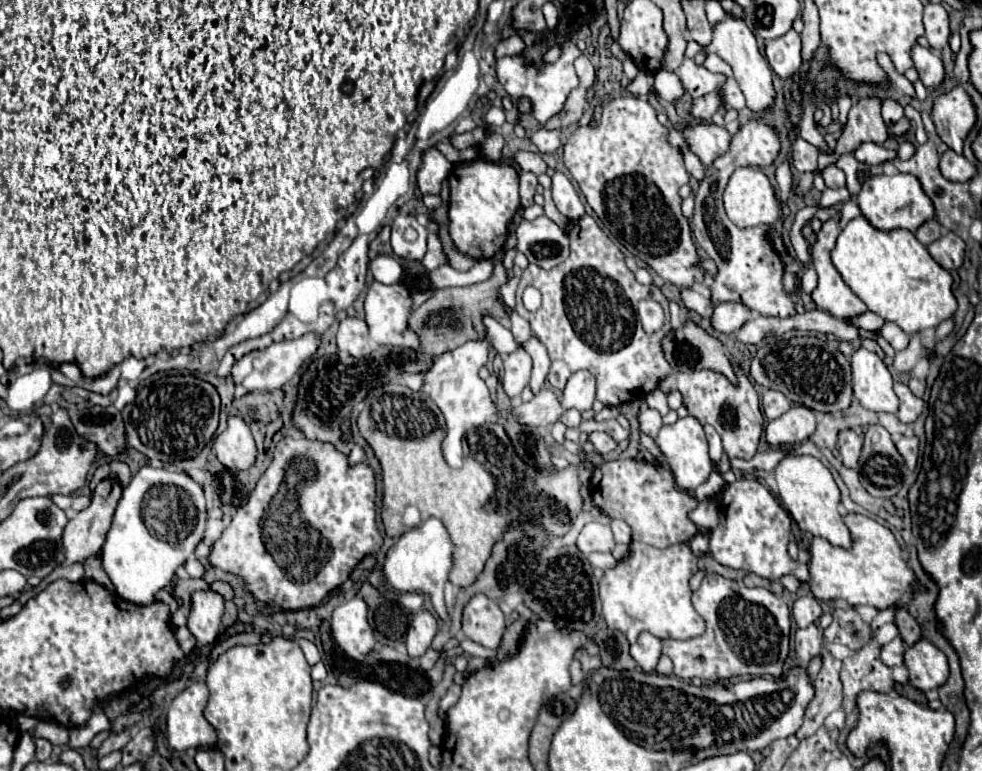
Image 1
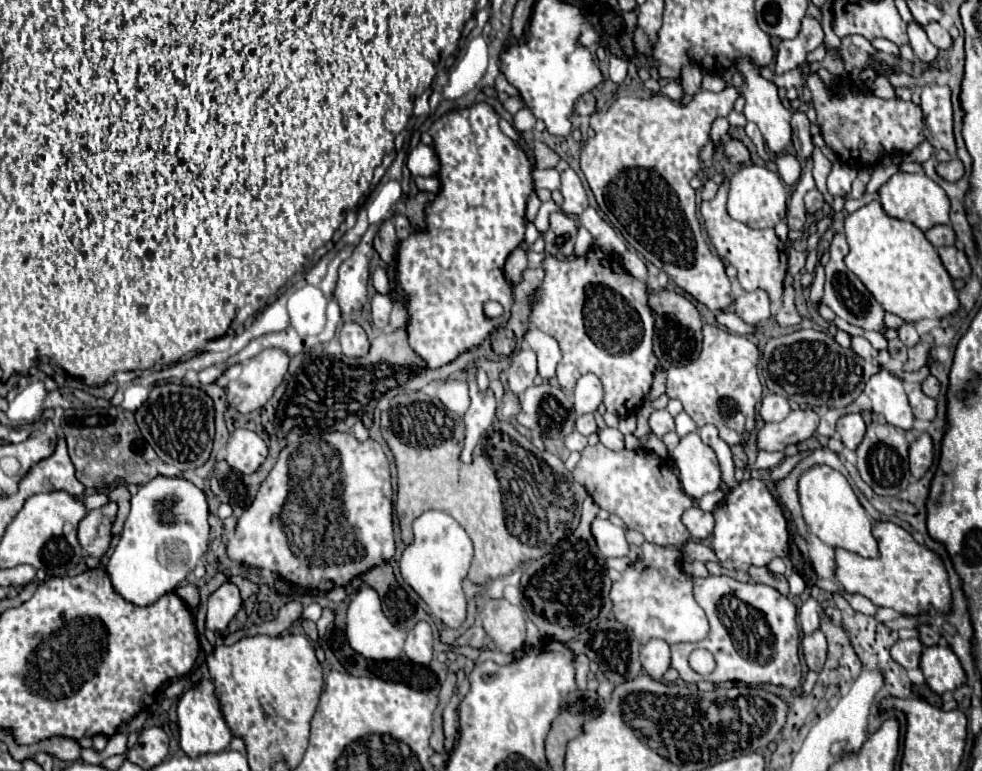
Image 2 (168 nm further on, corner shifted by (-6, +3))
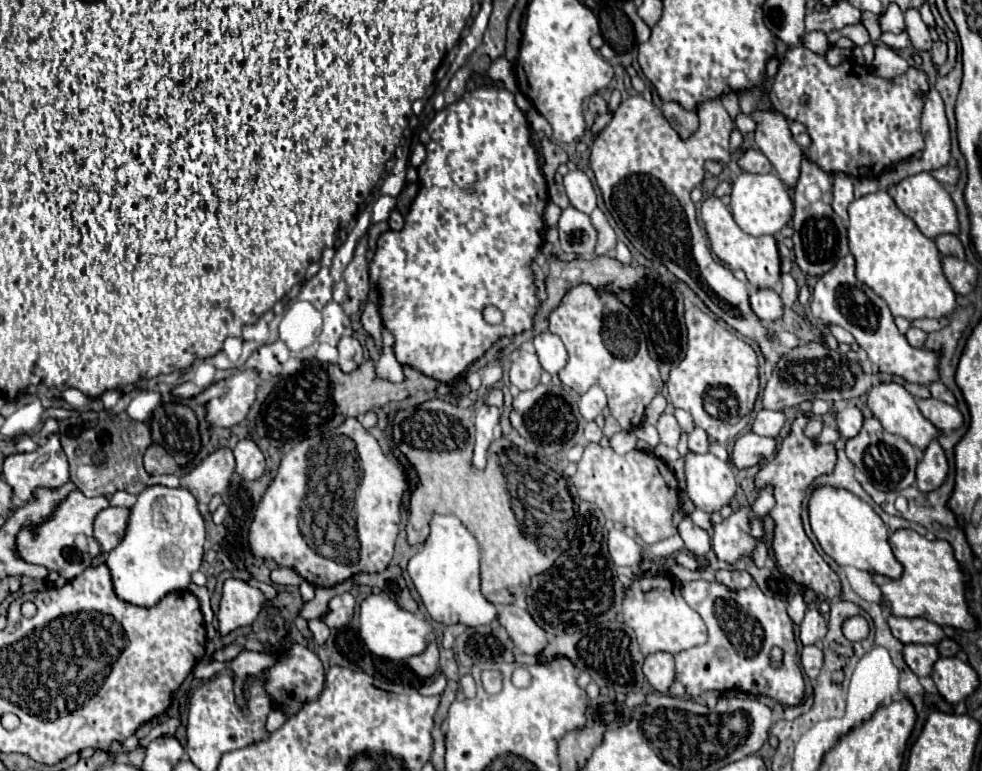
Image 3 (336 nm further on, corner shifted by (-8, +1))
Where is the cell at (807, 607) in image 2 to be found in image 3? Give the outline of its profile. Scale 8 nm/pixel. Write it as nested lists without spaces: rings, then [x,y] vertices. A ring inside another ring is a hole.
[[[808,608],[806,616],[800,624],[800,642],[804,646],[820,644],[820,640],[826,636],[826,620],[816,608]]]

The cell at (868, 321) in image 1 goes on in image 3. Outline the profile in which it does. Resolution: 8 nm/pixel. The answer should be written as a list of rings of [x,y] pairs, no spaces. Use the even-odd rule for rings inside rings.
[[[922,318],[922,320],[914,320],[912,326],[924,330],[924,332],[936,332],[936,330],[942,330],[944,326],[948,326],[948,318],[940,318],[940,320],[928,320],[928,318]]]

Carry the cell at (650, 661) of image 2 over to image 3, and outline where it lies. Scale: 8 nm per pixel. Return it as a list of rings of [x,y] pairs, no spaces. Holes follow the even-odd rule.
[[[666,652],[648,656],[644,660],[644,676],[656,692],[666,694],[674,682],[674,656],[668,656]]]

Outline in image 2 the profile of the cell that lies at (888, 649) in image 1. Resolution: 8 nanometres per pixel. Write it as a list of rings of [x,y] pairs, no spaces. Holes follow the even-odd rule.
[[[908,638],[908,640],[898,640],[892,646],[892,658],[908,668],[918,668],[920,664],[920,654],[922,654],[922,642],[918,638]]]

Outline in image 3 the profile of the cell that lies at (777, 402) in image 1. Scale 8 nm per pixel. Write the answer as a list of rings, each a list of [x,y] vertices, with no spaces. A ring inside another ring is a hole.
[[[760,410],[754,418],[752,424],[752,432],[758,436],[778,436],[780,428],[784,426],[784,414],[782,412],[768,412],[768,410]]]

